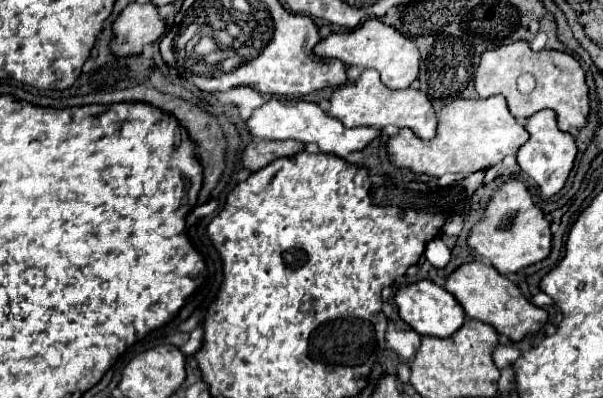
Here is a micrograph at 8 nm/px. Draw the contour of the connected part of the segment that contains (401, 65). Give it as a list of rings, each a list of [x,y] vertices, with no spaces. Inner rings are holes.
[[[371,17],[361,27],[347,31],[347,33],[331,33],[329,37],[321,39],[319,45],[315,45],[317,57],[333,57],[349,65],[359,67],[371,67],[377,69],[381,75],[381,81],[389,89],[405,89],[409,87],[417,75],[419,75],[419,51],[413,41],[397,33],[391,25],[385,25],[383,21]]]

